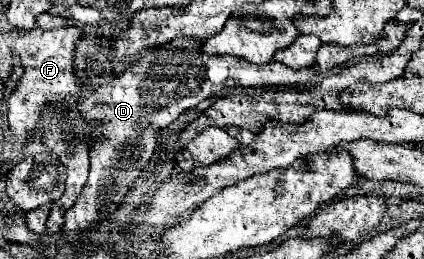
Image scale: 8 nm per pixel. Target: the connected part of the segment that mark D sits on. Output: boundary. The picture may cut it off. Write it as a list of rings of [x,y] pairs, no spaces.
[[[176,38],[168,44],[162,44],[160,48],[154,48],[152,52],[144,52],[144,56],[130,64],[116,80],[102,84],[100,88],[96,88],[92,94],[80,98],[80,112],[84,114],[86,120],[90,122],[102,122],[104,128],[98,130],[98,140],[94,150],[90,152],[90,176],[88,182],[84,184],[82,194],[78,196],[76,204],[66,212],[66,222],[64,222],[64,230],[66,230],[66,238],[68,242],[76,240],[76,232],[94,226],[98,220],[110,220],[110,216],[116,212],[118,204],[122,202],[124,194],[132,188],[134,180],[138,178],[138,174],[146,168],[146,164],[152,160],[158,138],[160,138],[160,128],[168,126],[170,122],[174,122],[184,110],[194,108],[198,102],[202,102],[204,98],[220,92],[224,86],[280,86],[280,88],[298,88],[302,84],[306,84],[308,80],[312,80],[316,76],[314,66],[310,68],[300,68],[300,70],[292,70],[290,66],[270,60],[264,64],[252,64],[244,58],[238,56],[208,56],[204,52],[200,52],[200,44],[196,40],[184,40],[184,38]]]

